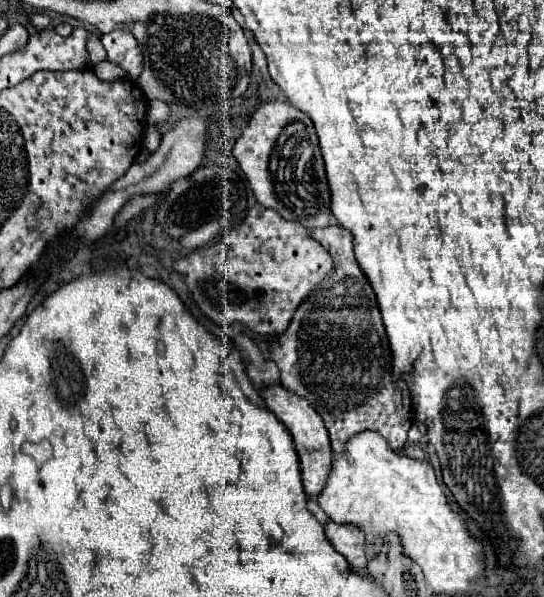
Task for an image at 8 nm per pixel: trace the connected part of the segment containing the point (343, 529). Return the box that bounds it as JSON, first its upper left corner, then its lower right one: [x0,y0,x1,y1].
[326,521,368,571]

